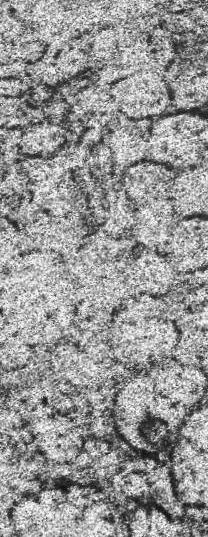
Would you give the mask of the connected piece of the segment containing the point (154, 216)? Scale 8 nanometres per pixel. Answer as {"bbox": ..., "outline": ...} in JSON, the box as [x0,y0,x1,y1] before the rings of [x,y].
{"bbox":[132,196,176,252],"outline":[[[158,196],[136,212],[136,226],[132,230],[132,236],[140,246],[154,252],[168,244],[168,236],[172,234],[174,226],[176,214],[170,200]]]}

